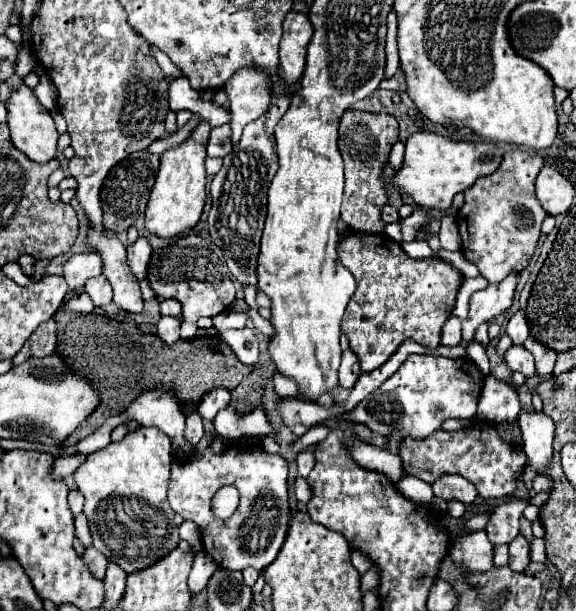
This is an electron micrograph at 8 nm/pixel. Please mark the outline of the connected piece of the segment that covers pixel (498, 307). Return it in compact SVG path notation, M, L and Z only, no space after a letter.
M511 273L501 283L487 285L487 289L477 291L477 293L471 295L469 315L467 315L467 321L461 327L461 339L465 343L469 343L473 339L473 335L475 335L475 331L481 323L487 323L487 321L495 319L497 315L501 315L505 309L511 307L517 277L519 277L517 273Z

